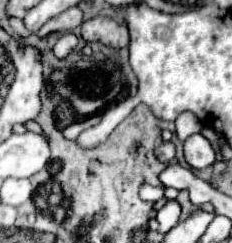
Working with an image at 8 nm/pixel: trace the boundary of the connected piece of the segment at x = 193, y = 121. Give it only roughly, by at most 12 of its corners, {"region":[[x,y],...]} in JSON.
{"region":[[192,113],[176,119],[180,141],[198,133],[198,119]]}

